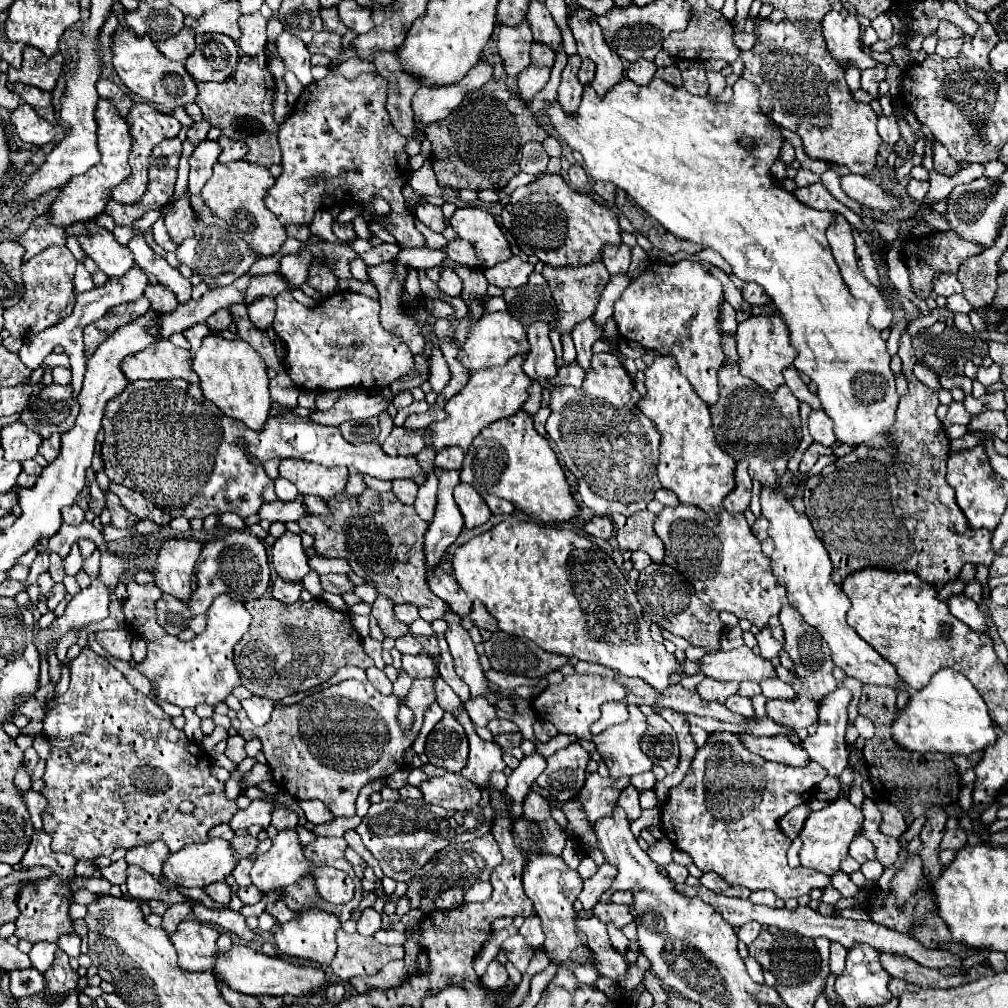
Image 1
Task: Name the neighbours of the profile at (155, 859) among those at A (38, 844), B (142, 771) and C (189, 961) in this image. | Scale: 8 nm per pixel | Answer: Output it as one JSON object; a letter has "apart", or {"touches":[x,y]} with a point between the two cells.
{"A":"apart","B":{"touches":[151,842]},"C":"apart"}

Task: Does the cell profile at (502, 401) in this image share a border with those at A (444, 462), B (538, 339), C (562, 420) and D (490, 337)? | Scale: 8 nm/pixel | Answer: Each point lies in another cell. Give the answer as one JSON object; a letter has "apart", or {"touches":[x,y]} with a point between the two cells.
{"A":{"touches":[451,445]},"B":{"touches":[523,370]},"C":"apart","D":{"touches":[498,365]}}

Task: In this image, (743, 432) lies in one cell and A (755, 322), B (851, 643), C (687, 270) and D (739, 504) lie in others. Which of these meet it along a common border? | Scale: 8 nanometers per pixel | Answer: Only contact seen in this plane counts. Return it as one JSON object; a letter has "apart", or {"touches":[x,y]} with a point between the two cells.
{"A":{"touches":[755,382]},"B":{"touches":[771,488]},"C":{"touches":[718,383]},"D":{"touches":[747,467]}}

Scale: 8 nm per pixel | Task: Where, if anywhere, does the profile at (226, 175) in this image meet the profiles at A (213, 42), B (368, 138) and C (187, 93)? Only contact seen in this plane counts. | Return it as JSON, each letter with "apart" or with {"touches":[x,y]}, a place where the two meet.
{"A":"apart","B":{"touches":[269,208]},"C":"apart"}

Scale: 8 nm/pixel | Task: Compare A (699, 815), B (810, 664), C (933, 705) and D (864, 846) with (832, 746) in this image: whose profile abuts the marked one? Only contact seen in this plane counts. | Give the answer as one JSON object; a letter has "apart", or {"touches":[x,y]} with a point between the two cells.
{"A":{"touches":[820,765]},"B":{"touches":[822,699]},"C":"apart","D":"apart"}

